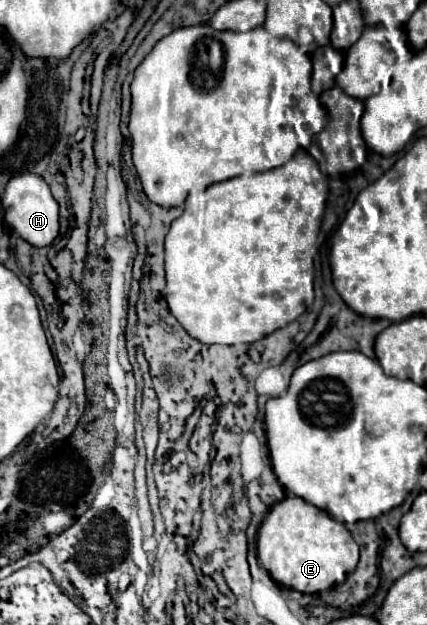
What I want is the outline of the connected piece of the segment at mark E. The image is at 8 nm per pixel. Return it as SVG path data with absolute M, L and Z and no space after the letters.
M287 496L285 500L277 502L271 512L267 514L267 518L263 520L259 534L257 534L257 560L259 564L271 574L271 578L291 590L303 592L303 594L317 594L323 592L331 586L343 584L347 574L355 570L357 562L359 562L359 546L355 544L353 536L349 534L349 530L333 520L325 510L305 502L299 496Z

